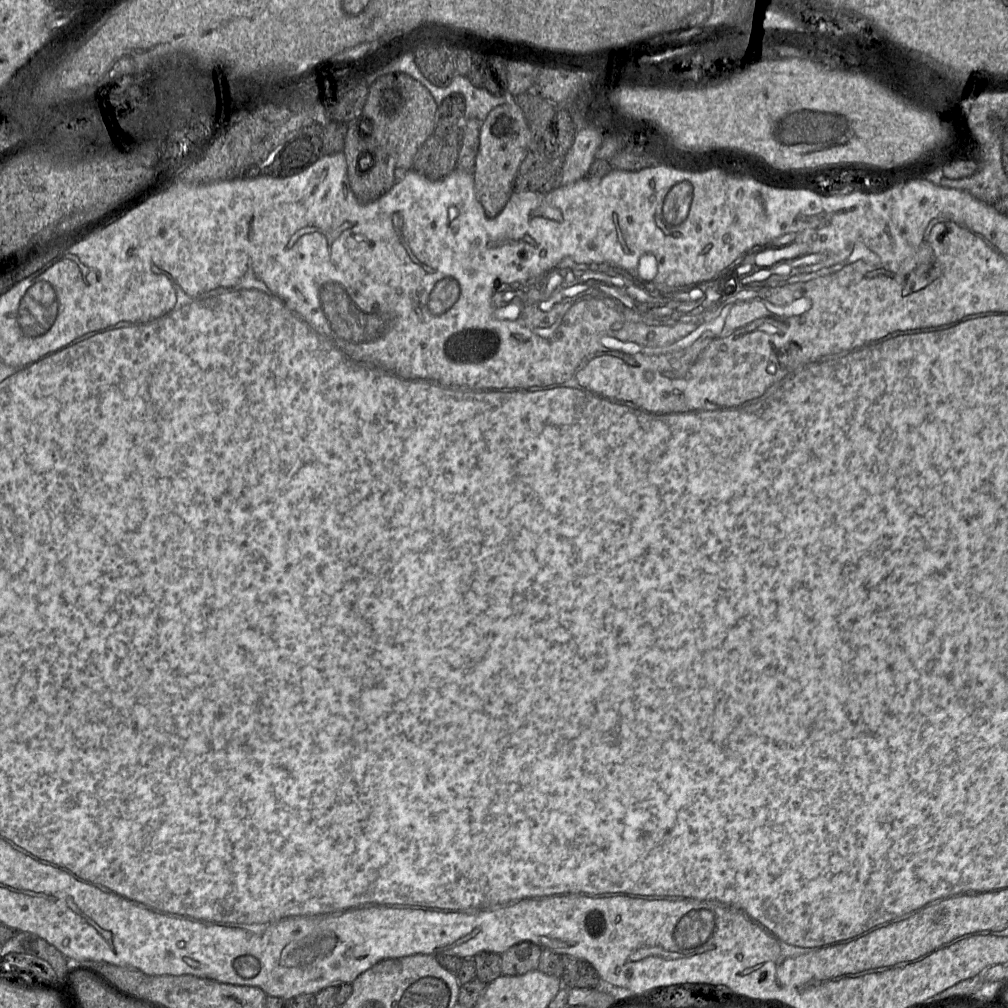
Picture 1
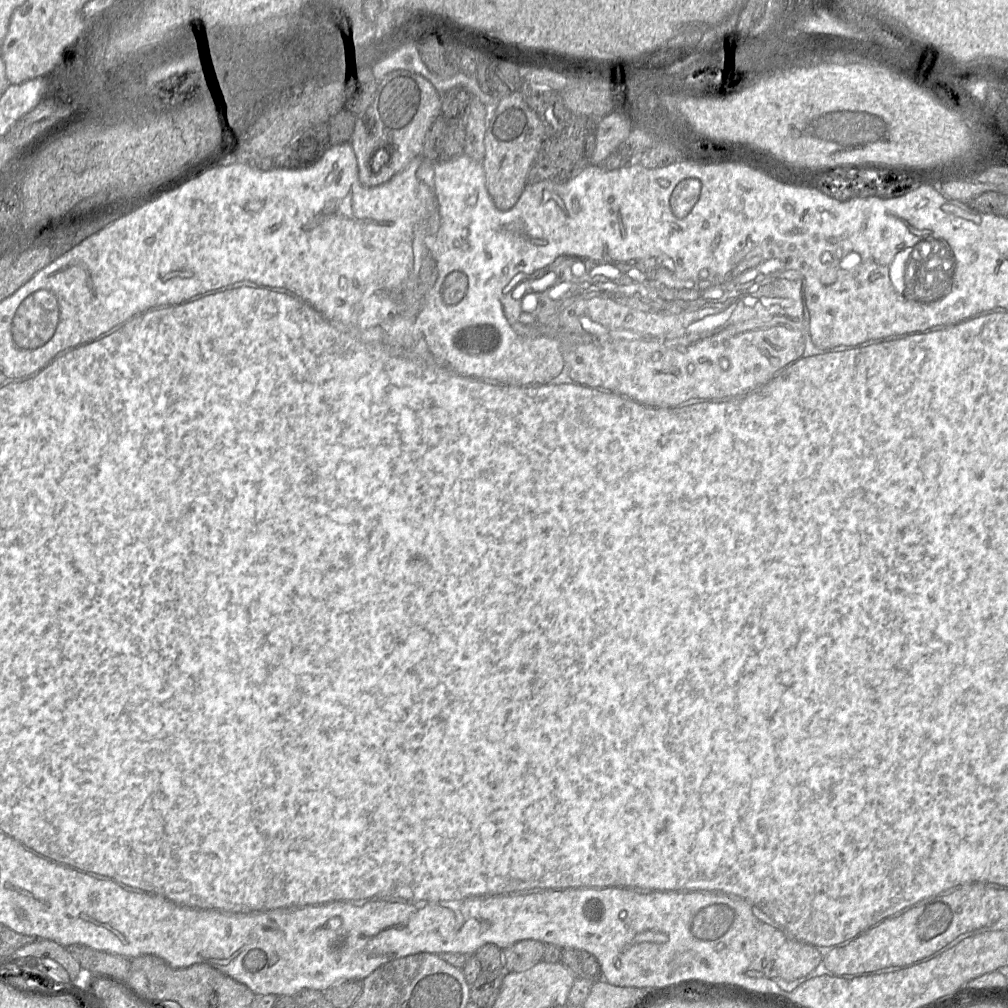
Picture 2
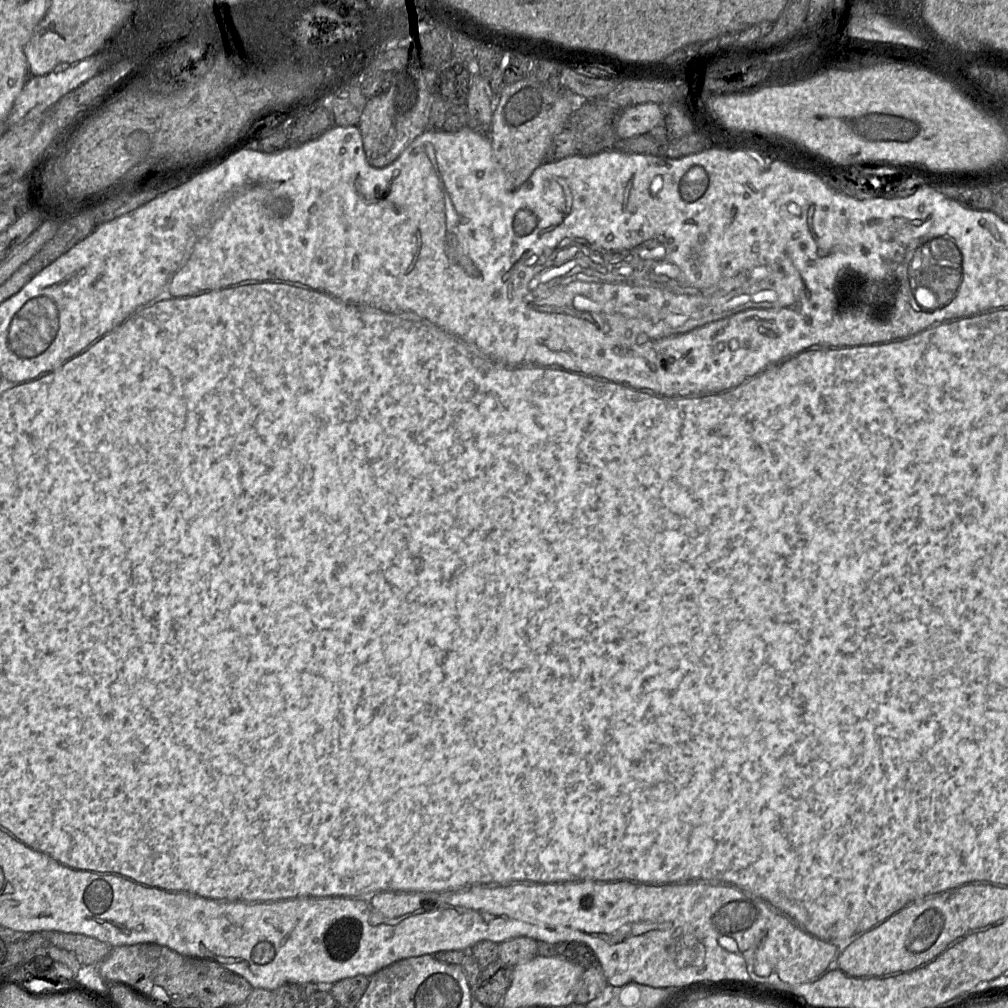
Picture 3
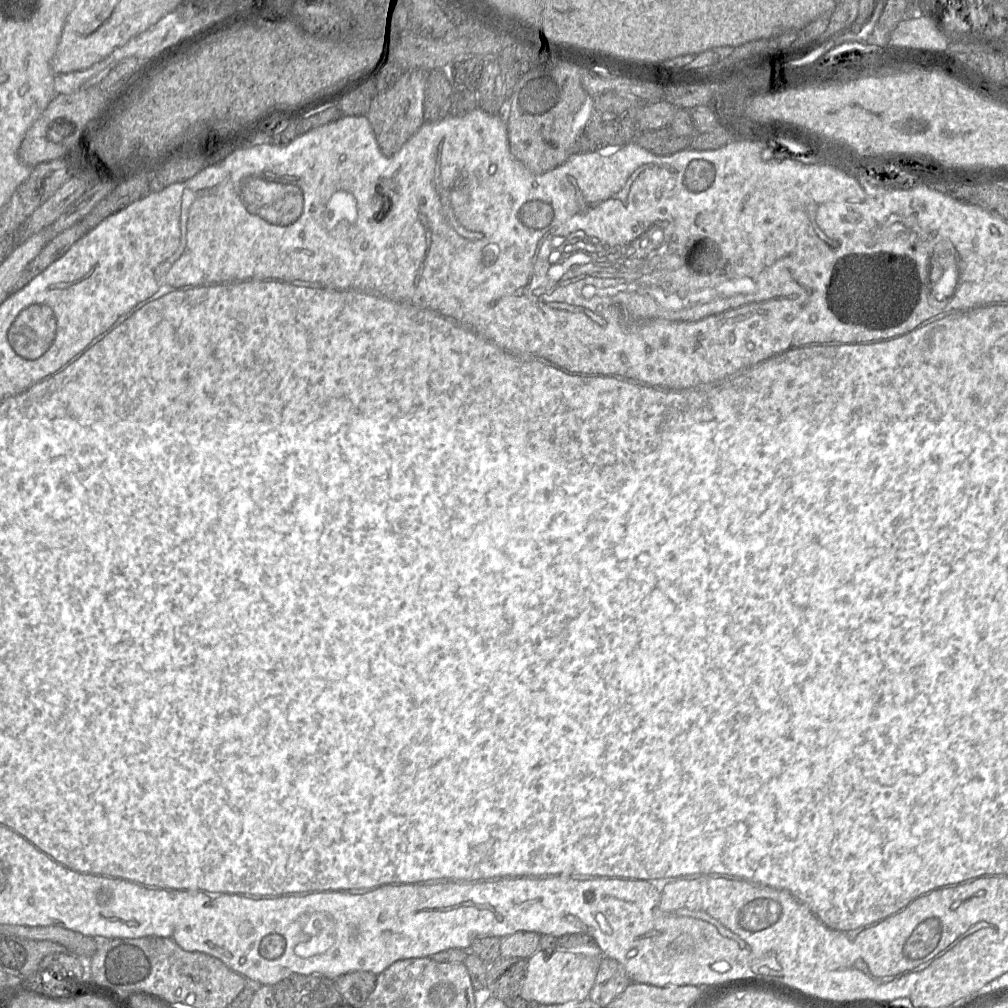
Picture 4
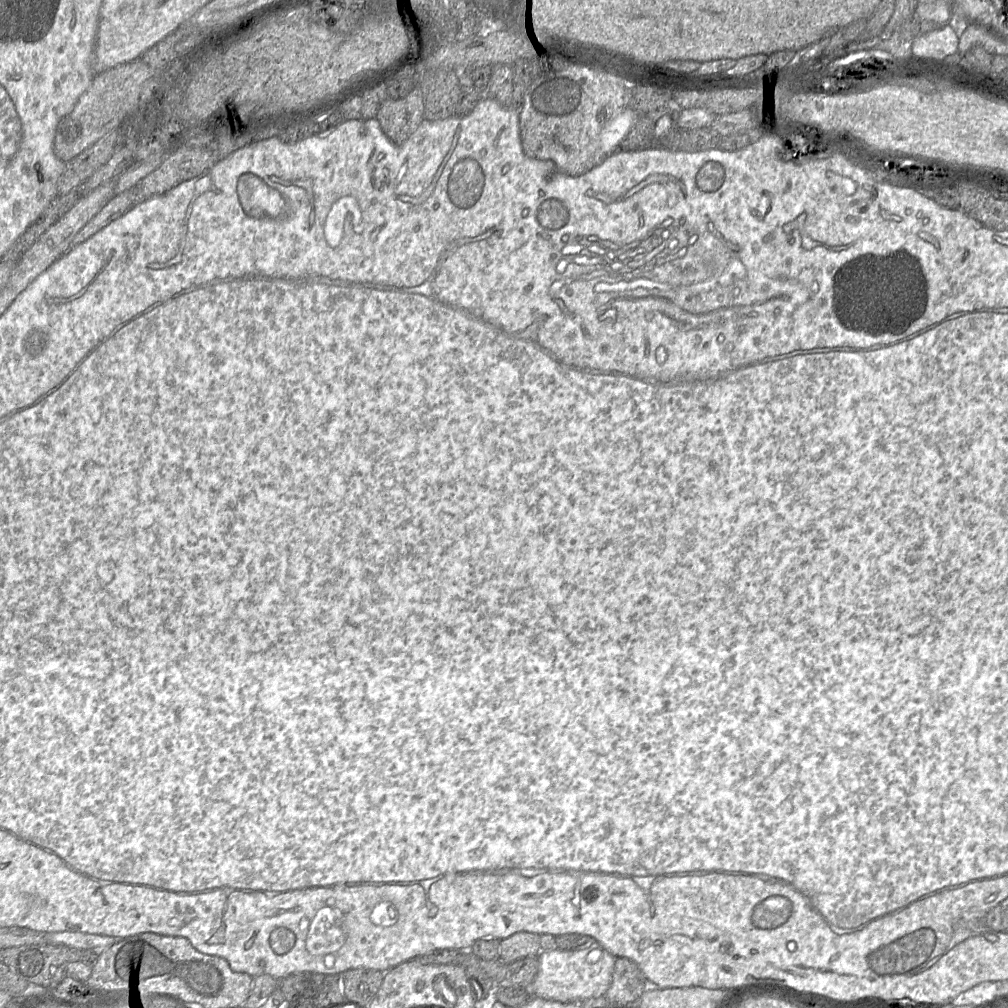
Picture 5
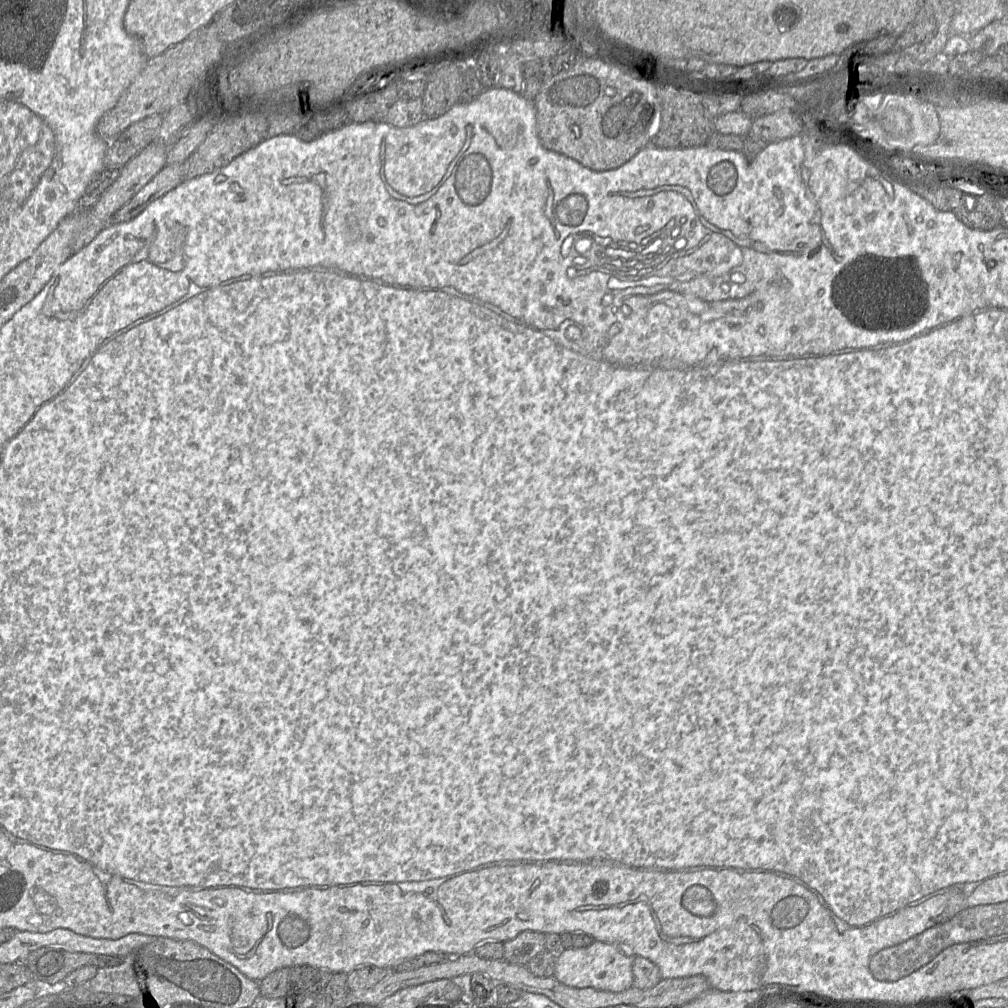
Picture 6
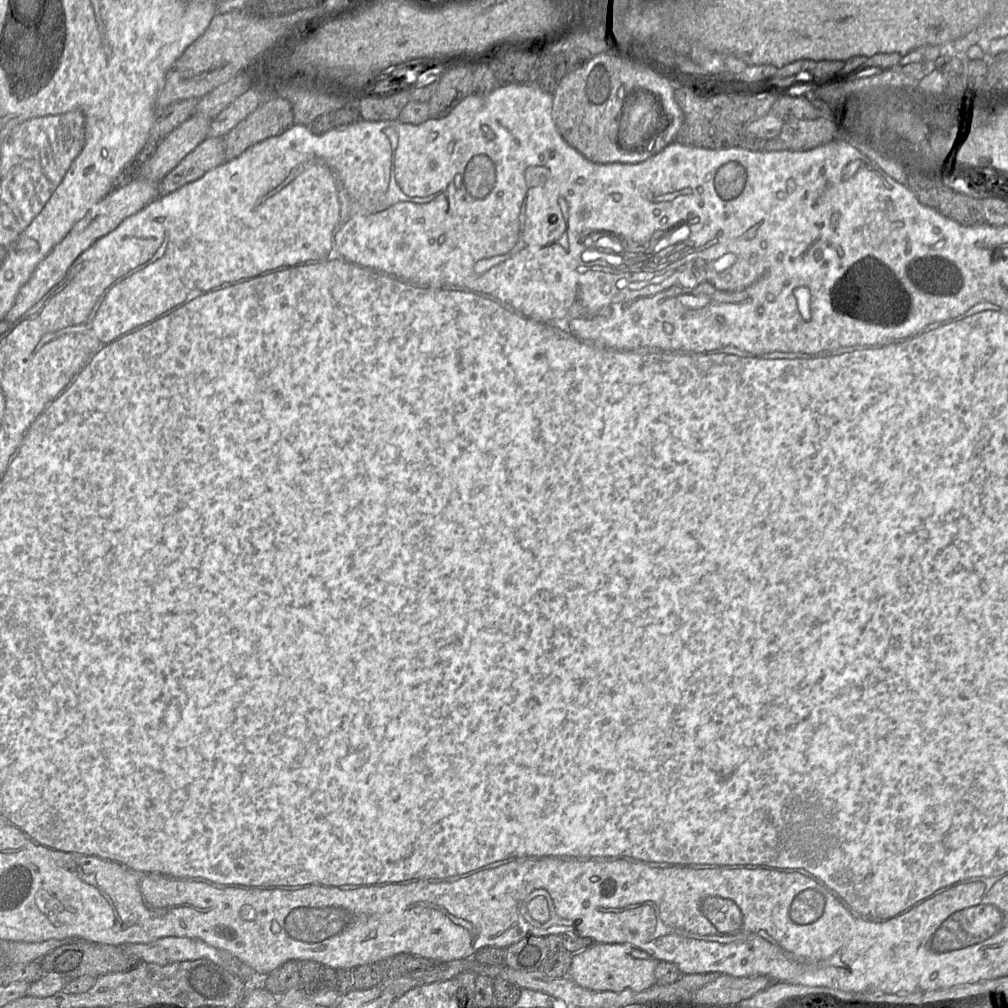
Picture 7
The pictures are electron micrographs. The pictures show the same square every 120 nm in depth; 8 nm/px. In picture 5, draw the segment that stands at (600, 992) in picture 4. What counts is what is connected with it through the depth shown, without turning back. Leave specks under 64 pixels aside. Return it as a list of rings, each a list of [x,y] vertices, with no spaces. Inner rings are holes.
[[[617,958],[612,982],[604,995],[610,1004],[637,1000],[648,988],[648,981],[636,963],[627,958]]]

